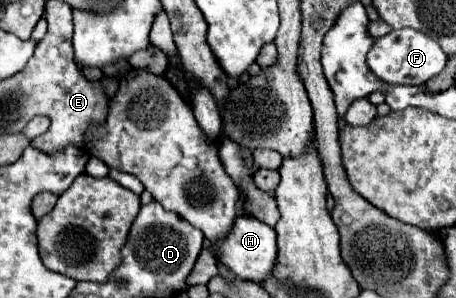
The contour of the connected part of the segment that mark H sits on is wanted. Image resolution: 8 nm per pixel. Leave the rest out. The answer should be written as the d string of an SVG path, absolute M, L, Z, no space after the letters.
M239 214L235 218L235 224L231 226L227 238L223 238L215 244L209 244L209 248L215 254L215 258L241 280L263 282L271 274L271 268L275 266L275 260L277 260L277 234L265 222L261 222L253 216Z

